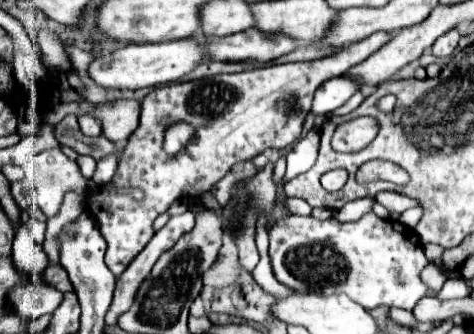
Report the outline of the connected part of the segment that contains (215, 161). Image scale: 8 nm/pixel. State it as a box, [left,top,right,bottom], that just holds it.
[86,33,388,277]

